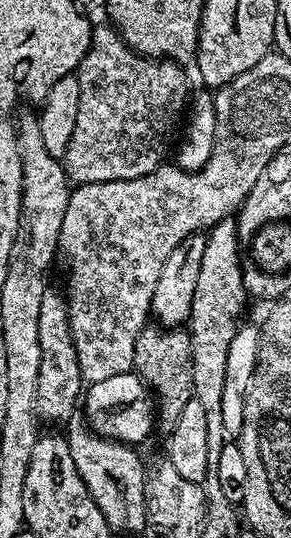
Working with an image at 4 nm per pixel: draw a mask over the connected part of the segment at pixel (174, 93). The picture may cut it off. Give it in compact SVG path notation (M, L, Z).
M95 26L90 33L88 53L78 62L80 110L76 112L76 130L64 156L66 178L71 184L103 183L132 177L144 177L163 166L166 150L180 127L189 97L188 77L175 60L139 55L123 41L113 26Z

